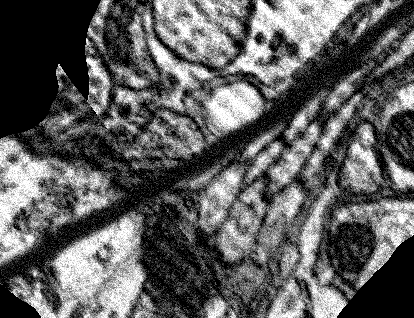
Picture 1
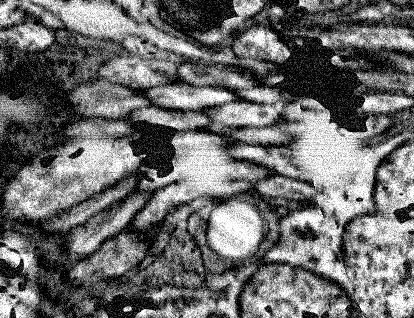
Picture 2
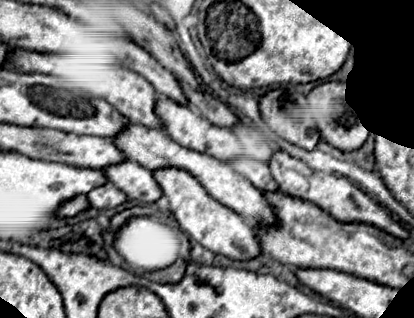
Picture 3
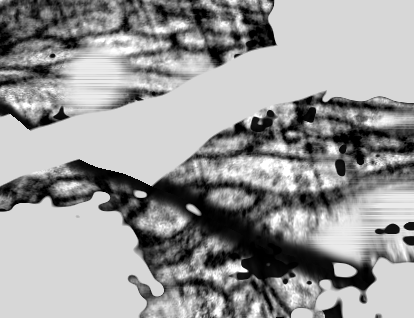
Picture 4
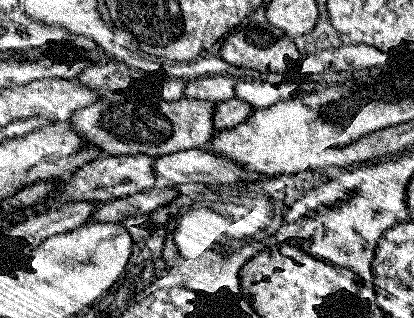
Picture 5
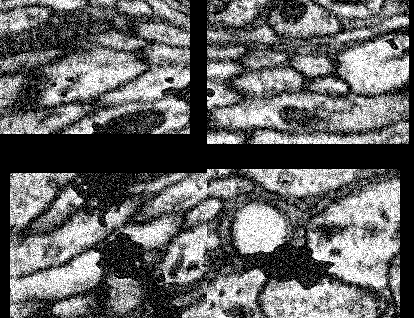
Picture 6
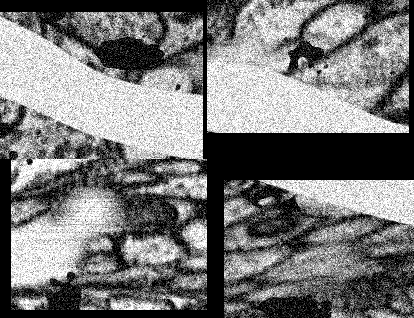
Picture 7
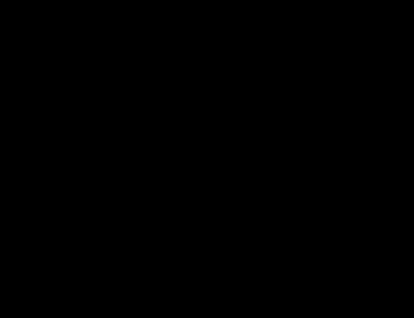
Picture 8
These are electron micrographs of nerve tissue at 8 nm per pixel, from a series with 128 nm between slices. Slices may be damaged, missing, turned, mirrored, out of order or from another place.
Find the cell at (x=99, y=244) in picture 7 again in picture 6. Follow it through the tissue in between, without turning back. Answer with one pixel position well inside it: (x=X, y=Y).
(x=331, y=85)

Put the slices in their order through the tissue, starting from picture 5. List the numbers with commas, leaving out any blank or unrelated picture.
5, 3, 6, 7, 4, 2, 1

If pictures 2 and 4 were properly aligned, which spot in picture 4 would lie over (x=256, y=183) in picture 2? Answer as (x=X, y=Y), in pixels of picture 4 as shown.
(x=228, y=194)

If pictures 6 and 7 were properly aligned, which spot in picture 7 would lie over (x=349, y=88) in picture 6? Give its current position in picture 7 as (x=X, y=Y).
(x=100, y=243)

